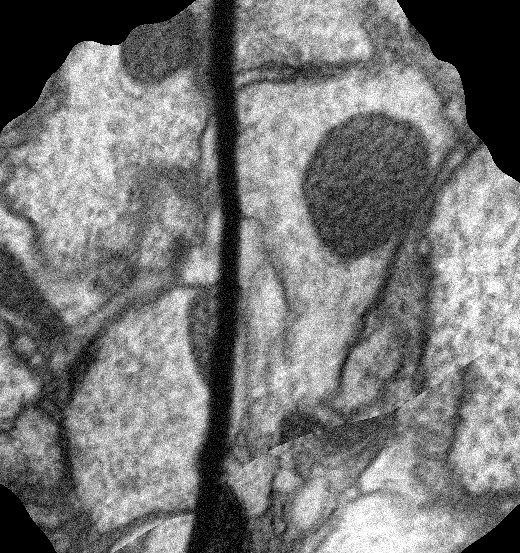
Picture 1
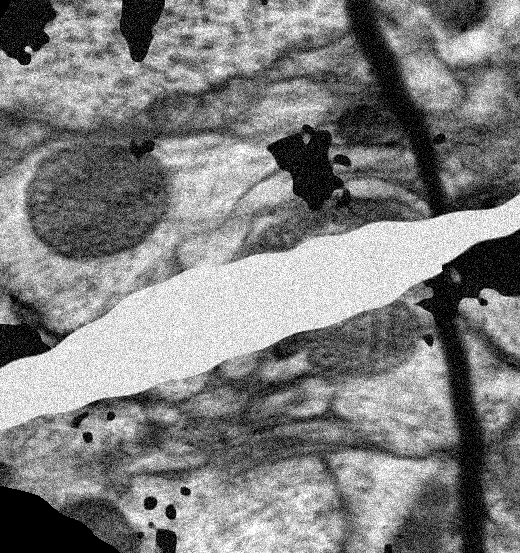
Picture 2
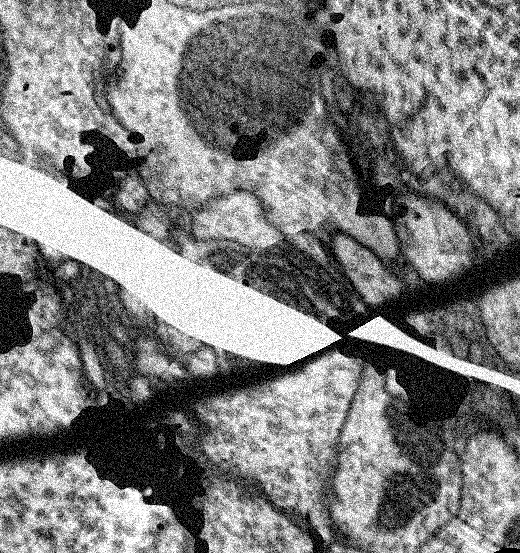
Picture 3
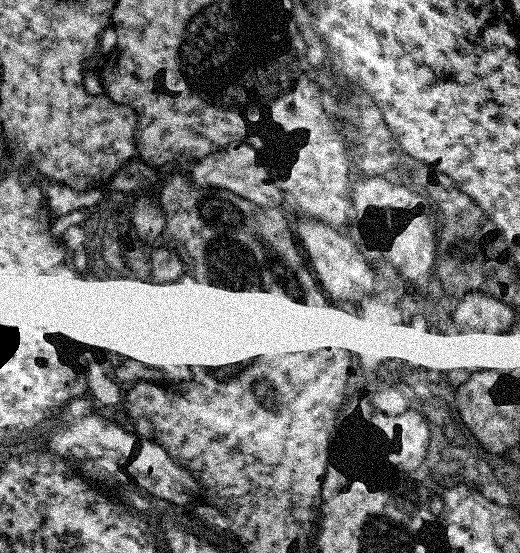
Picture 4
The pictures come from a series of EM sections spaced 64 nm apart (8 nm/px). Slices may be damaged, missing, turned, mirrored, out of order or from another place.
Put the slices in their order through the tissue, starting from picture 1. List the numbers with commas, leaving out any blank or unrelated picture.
1, 2, 3, 4

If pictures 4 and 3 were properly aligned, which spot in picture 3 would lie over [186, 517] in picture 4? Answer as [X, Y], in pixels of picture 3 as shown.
[205, 452]

